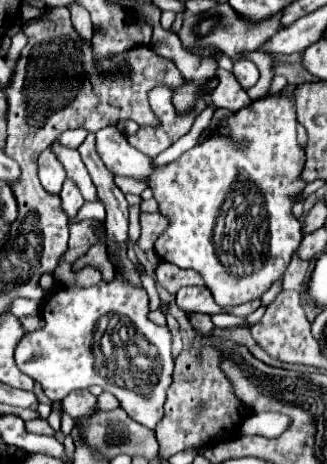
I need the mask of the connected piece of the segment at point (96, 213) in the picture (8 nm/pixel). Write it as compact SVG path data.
M85 202L81 206L81 210L77 212L77 216L73 216L73 220L69 220L69 224L75 224L75 222L81 222L81 220L99 220L104 221L106 216L105 208L101 202Z

